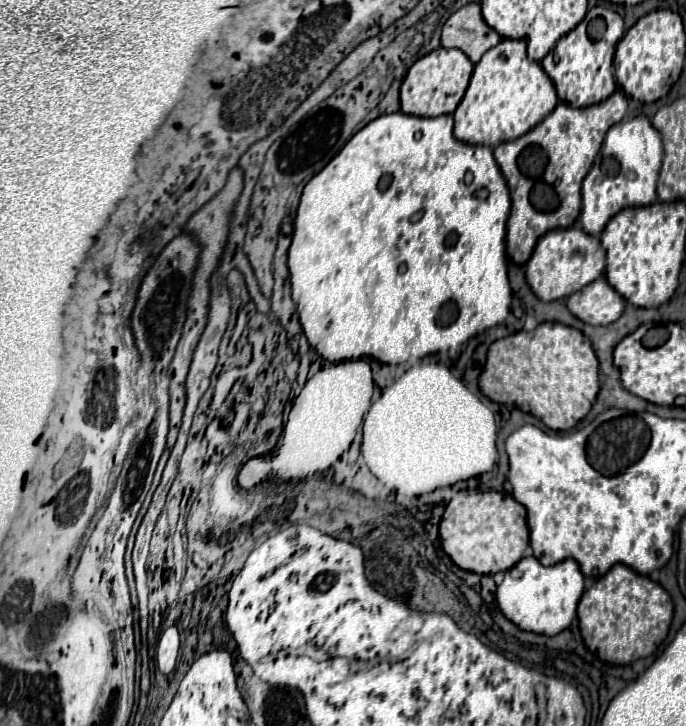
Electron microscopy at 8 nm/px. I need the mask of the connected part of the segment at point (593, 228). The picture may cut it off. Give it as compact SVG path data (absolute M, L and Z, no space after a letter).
M645 115L621 121L607 131L605 143L583 181L581 223L589 235L599 237L607 221L625 207L645 207L657 201L655 185L663 161L661 133L649 123Z

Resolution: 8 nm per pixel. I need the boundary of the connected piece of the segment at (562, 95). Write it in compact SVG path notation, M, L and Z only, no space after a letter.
M595 7L569 35L557 41L557 45L553 47L553 51L549 51L549 55L545 55L541 65L553 79L561 103L567 103L571 107L589 107L605 101L617 89L613 75L613 53L623 33L623 19L615 11Z

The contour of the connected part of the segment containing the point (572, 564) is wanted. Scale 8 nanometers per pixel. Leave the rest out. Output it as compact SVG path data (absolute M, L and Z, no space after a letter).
M523 557L517 565L505 571L505 577L497 587L497 603L503 615L517 627L541 635L557 635L573 621L581 593L583 573L575 559L565 559L557 565L543 567L535 557Z

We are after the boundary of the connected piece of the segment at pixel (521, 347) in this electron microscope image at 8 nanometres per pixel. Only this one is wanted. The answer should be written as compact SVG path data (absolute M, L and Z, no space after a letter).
M541 323L535 331L519 331L491 345L479 387L493 401L521 407L553 431L567 431L589 413L599 393L599 361L579 329Z

